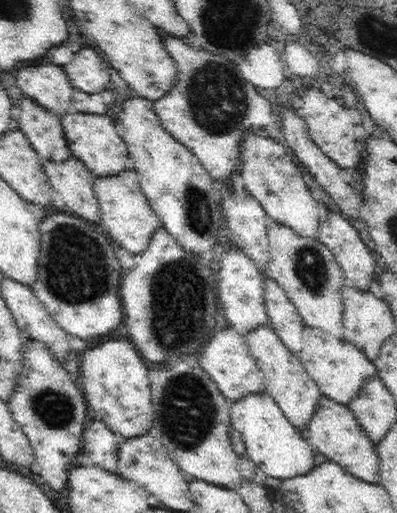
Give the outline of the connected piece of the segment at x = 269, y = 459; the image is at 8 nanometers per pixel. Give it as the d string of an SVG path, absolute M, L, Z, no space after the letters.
M270 396L247 398L238 404L231 405L229 418L242 434L246 446L246 457L256 463L270 479L286 480L302 477L316 469L315 453L308 440L290 425Z

